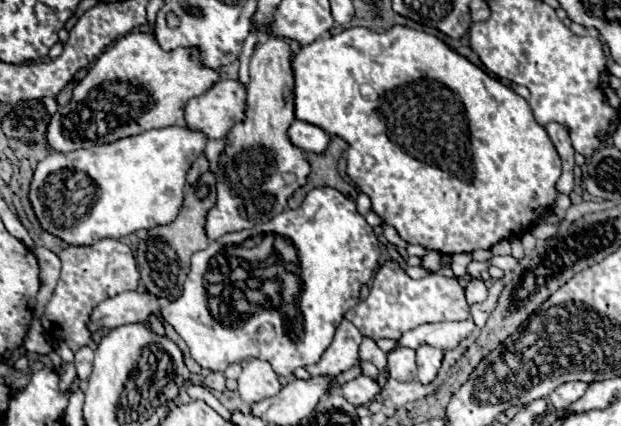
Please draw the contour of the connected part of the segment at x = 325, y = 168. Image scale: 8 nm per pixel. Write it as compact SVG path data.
M333 136L327 152L323 152L323 154L307 152L305 156L307 156L307 162L311 164L311 174L309 174L309 182L307 182L305 190L331 186L331 188L337 188L339 192L343 192L347 198L357 200L357 190L351 184L347 184L337 172L337 160L345 150L347 150L347 142L341 140L339 136Z

